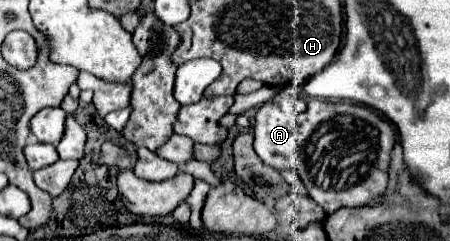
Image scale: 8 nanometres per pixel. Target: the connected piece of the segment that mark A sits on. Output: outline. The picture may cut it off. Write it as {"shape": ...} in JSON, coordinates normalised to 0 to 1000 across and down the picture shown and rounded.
{"shape":[[[689,415],[684,456],[671,473],[640,473],[613,423],[591,423],[569,465],[564,515],[564,622],[587,680],[618,705],[653,705],[676,755],[689,822],[707,838],[729,888],[751,863],[804,863],[853,838],[862,788],[867,631],[884,581],[884,539],[836,456],[787,423],[729,423]]]}

